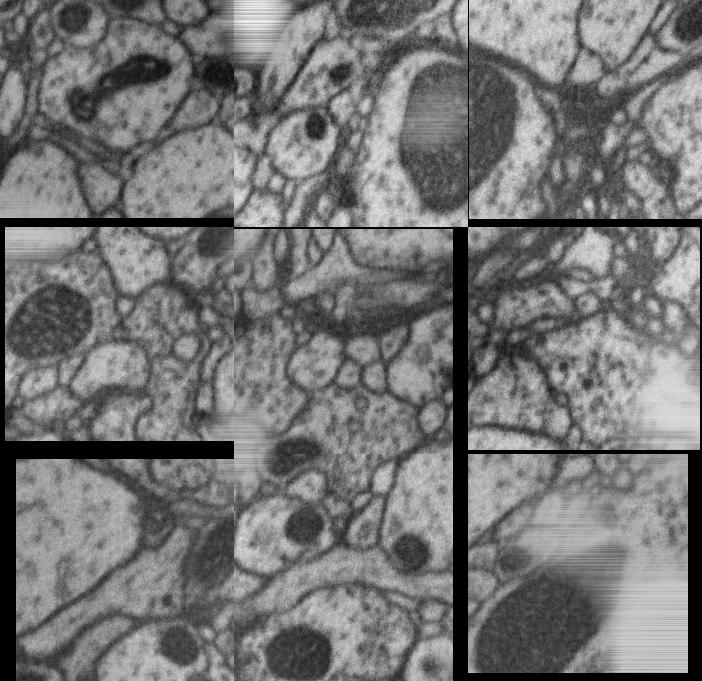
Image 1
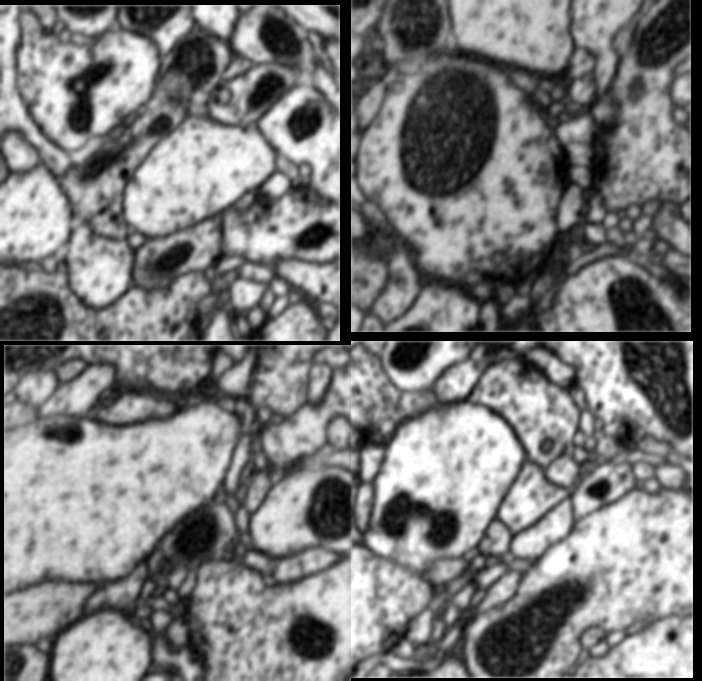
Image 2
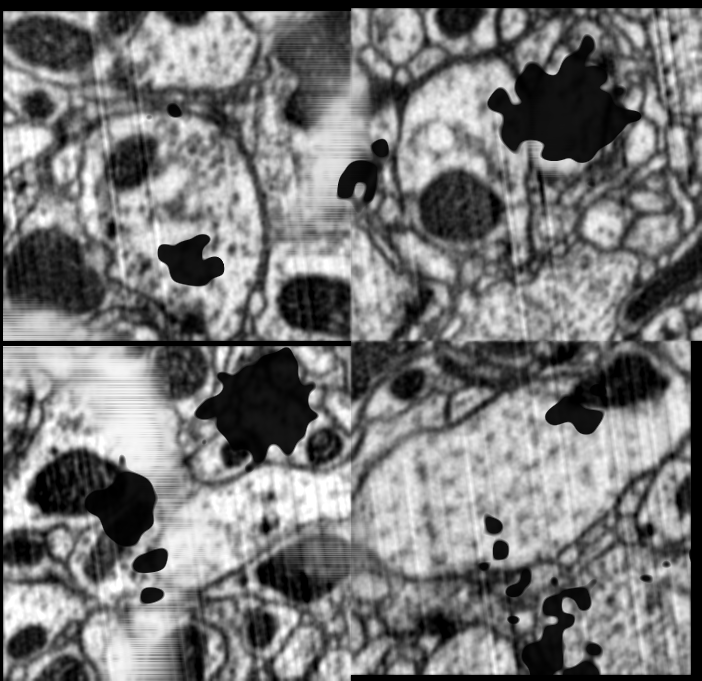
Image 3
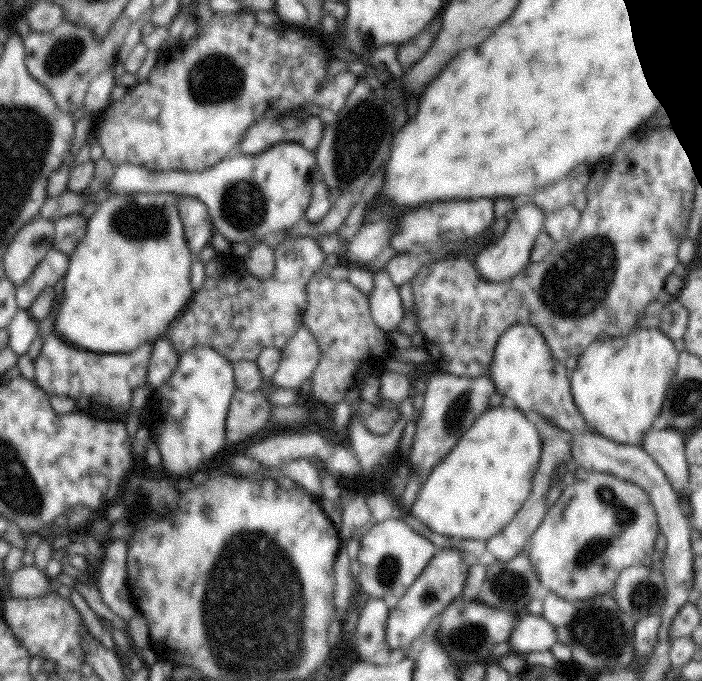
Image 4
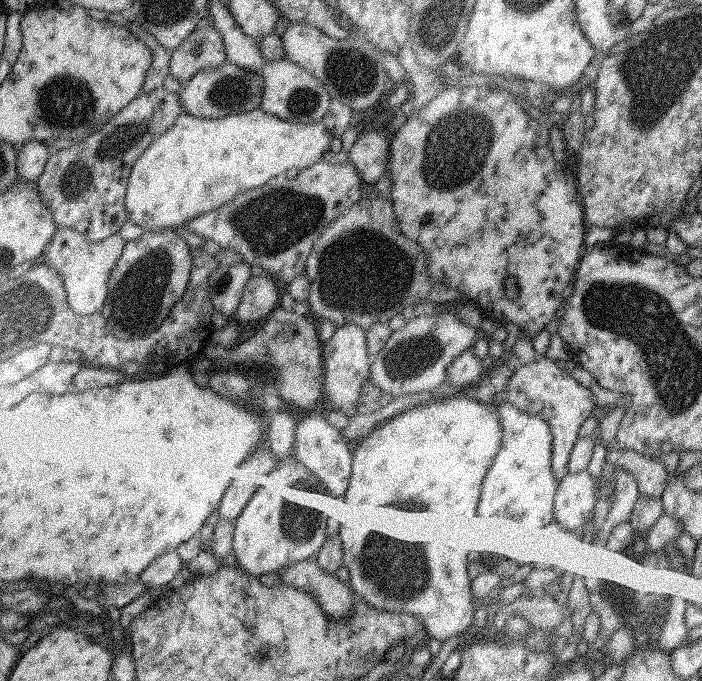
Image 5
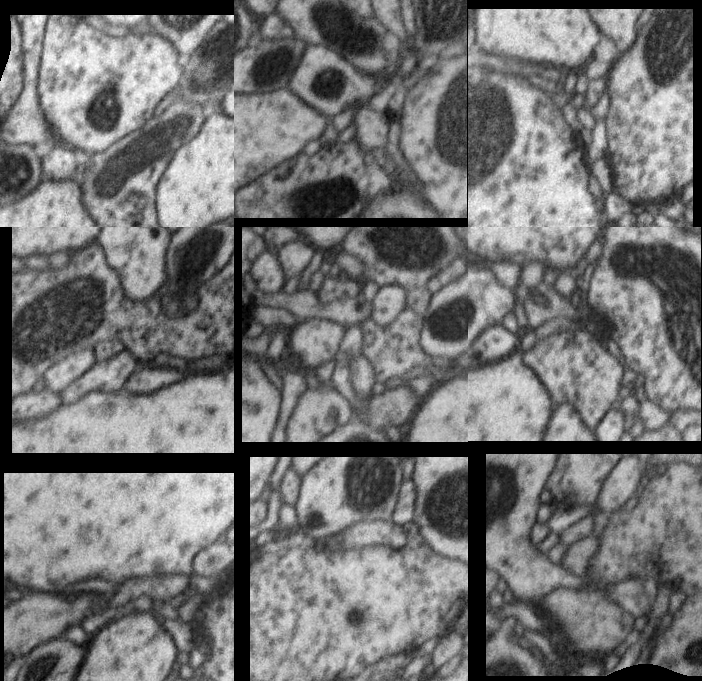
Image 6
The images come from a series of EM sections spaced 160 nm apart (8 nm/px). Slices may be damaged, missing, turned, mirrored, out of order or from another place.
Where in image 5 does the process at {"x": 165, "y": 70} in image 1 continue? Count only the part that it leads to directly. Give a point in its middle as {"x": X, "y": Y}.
{"x": 74, "y": 73}

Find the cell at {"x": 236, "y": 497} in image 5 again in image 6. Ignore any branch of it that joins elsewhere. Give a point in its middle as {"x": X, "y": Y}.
{"x": 319, "y": 411}

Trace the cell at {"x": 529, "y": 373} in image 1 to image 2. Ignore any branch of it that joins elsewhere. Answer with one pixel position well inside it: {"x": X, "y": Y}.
{"x": 540, "y": 412}

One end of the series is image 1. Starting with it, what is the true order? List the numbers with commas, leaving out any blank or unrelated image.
1, 4, 2, 6, 5, 3

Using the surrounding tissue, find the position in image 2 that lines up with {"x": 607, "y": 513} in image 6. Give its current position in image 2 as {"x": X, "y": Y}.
{"x": 551, "y": 544}

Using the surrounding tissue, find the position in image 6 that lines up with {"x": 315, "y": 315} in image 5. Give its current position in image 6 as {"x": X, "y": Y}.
{"x": 358, "y": 280}

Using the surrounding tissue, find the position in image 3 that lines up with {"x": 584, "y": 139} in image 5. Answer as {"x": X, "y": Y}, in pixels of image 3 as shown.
{"x": 257, "y": 131}

